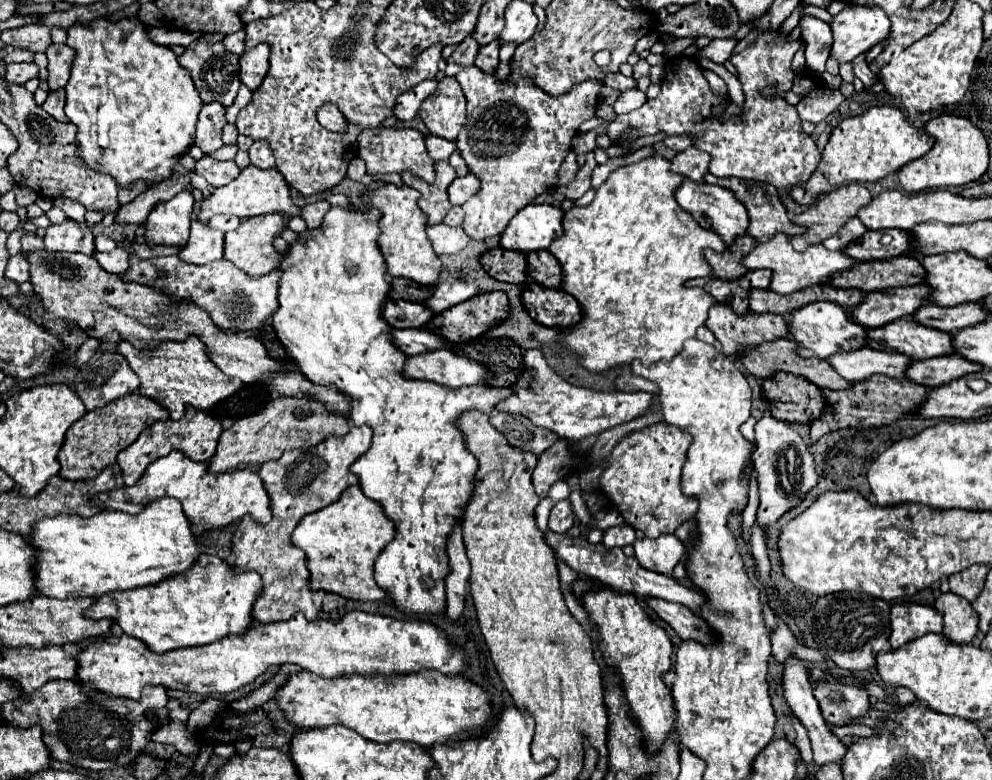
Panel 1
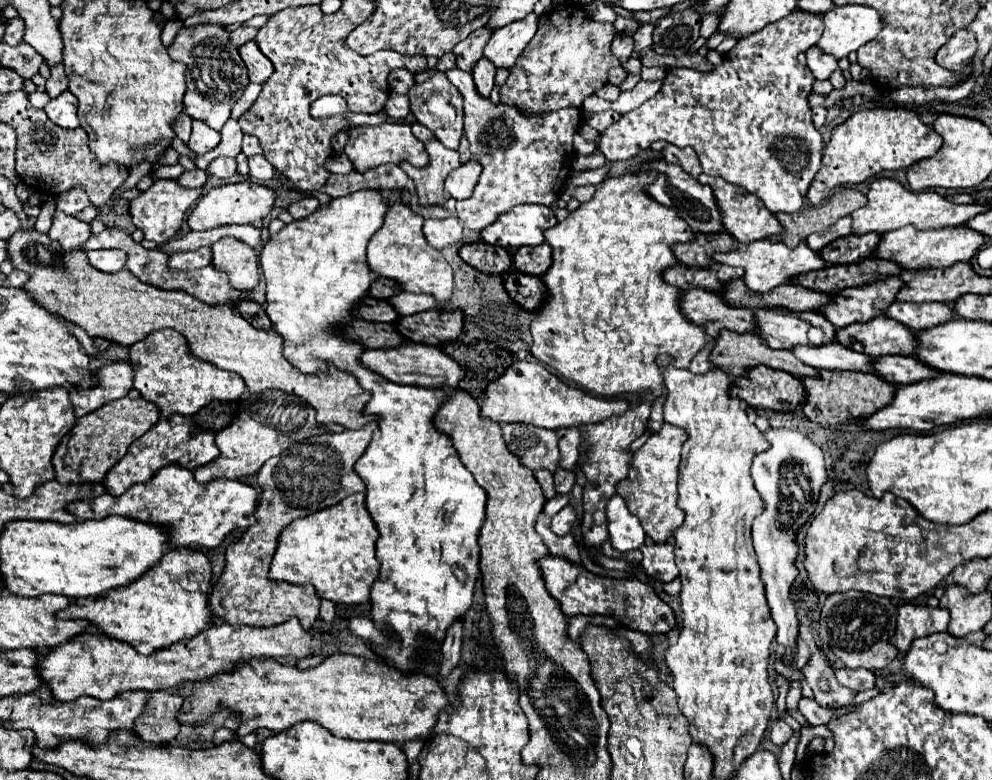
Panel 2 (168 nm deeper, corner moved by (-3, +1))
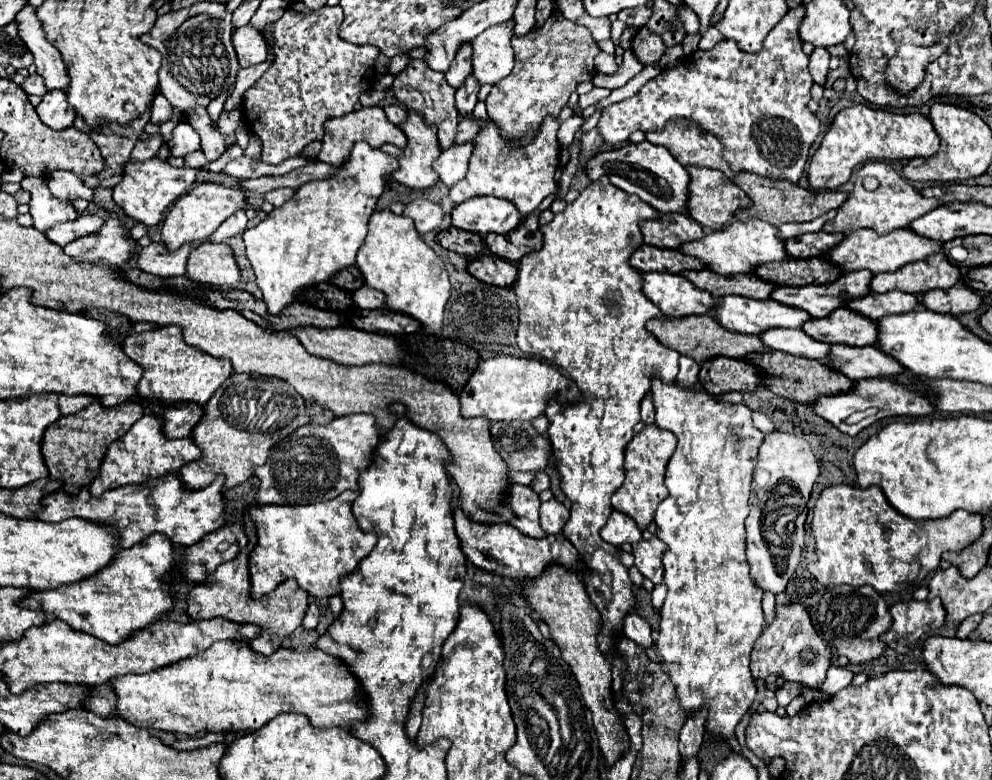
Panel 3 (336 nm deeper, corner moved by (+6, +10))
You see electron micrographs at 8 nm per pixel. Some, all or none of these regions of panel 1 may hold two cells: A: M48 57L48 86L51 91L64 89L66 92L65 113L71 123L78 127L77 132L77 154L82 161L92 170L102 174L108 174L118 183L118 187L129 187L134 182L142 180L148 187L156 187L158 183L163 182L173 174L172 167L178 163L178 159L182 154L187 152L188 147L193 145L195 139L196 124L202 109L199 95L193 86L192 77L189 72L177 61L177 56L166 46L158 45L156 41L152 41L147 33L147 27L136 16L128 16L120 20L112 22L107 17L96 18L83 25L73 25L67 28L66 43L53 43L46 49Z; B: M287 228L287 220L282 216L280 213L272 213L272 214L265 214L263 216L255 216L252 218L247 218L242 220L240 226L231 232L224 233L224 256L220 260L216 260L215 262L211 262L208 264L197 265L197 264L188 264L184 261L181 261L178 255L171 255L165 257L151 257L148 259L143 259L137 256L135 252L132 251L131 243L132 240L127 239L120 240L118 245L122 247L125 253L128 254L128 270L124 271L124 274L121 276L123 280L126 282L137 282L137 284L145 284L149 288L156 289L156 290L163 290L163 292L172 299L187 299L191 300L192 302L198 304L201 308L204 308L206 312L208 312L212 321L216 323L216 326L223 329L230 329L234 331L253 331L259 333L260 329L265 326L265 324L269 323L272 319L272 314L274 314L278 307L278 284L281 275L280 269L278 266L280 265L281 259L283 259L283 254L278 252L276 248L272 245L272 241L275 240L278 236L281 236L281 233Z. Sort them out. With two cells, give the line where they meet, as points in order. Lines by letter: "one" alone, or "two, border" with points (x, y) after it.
A: two, border (65, 44), (73, 51), (74, 55), (69, 69), (69, 78), (63, 88)
B: two, border (223, 258), (228, 259), (249, 276), (263, 276), (272, 269), (277, 269)

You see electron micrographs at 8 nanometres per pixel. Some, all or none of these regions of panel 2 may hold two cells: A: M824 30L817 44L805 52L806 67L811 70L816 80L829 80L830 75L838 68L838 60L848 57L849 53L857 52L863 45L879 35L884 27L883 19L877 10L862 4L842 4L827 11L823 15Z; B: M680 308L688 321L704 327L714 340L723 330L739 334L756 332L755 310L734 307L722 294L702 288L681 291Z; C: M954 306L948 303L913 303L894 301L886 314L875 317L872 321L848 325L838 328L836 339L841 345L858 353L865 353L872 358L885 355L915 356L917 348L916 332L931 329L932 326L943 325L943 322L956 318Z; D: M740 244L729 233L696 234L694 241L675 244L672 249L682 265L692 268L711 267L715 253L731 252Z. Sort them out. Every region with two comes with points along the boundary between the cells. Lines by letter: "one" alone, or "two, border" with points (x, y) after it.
A: two, border (816, 46), (827, 52), (838, 59)
B: one
C: two, border (885, 316), (898, 320), (915, 332)
D: one

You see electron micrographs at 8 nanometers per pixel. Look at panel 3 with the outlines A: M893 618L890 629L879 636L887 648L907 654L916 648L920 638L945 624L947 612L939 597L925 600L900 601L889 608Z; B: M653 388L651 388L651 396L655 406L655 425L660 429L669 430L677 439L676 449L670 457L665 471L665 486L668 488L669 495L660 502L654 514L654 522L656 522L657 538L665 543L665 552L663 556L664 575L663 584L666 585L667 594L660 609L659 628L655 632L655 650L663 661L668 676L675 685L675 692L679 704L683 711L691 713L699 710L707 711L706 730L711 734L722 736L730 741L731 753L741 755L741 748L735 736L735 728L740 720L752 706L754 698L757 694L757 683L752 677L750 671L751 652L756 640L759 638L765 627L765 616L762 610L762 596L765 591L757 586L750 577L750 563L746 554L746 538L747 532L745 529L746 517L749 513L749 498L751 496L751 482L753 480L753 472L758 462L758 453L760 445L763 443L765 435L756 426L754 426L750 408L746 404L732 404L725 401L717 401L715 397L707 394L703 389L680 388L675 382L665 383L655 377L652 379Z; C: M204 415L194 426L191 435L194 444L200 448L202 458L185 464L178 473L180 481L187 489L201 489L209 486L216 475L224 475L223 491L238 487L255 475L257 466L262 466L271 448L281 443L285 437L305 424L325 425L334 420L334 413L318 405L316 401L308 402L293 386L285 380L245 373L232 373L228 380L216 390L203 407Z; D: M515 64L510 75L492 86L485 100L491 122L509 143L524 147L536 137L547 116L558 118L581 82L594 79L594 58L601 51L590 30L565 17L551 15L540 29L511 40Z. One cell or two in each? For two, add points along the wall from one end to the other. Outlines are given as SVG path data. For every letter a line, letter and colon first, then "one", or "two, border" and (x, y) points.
A: one
B: one
C: one
D: one

